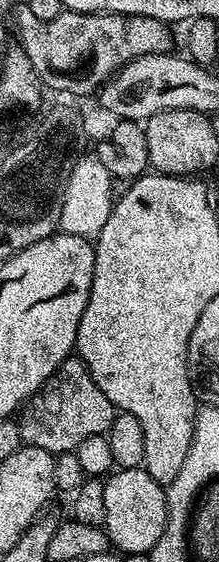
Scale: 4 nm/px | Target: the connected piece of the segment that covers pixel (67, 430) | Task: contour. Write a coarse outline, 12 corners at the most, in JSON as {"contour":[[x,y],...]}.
{"contour":[[69,357],[18,412],[21,444],[59,457],[118,409]]}

